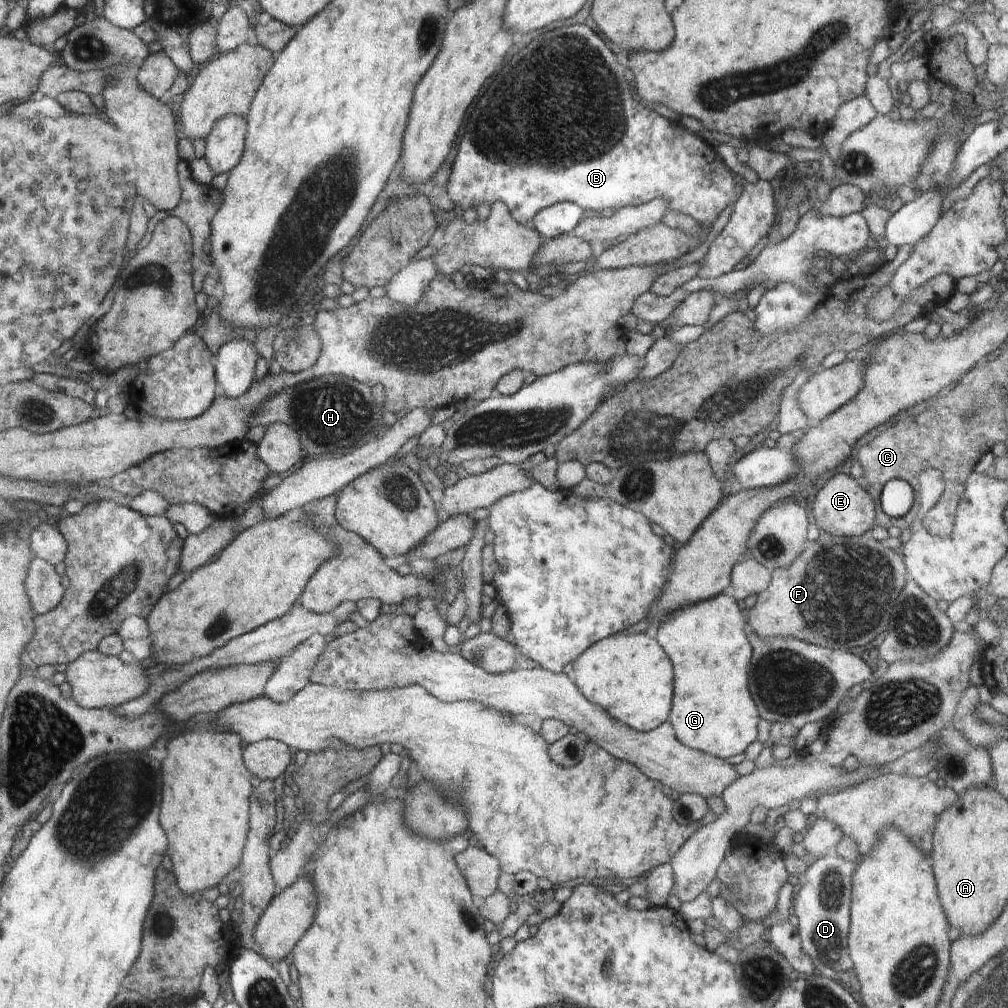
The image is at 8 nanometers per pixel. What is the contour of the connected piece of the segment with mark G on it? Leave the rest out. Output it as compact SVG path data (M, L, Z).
M731 593L684 605L668 613L653 631L673 664L673 701L669 712L676 738L687 747L726 760L742 754L758 736L758 707L748 692L748 666L752 658L749 628Z

